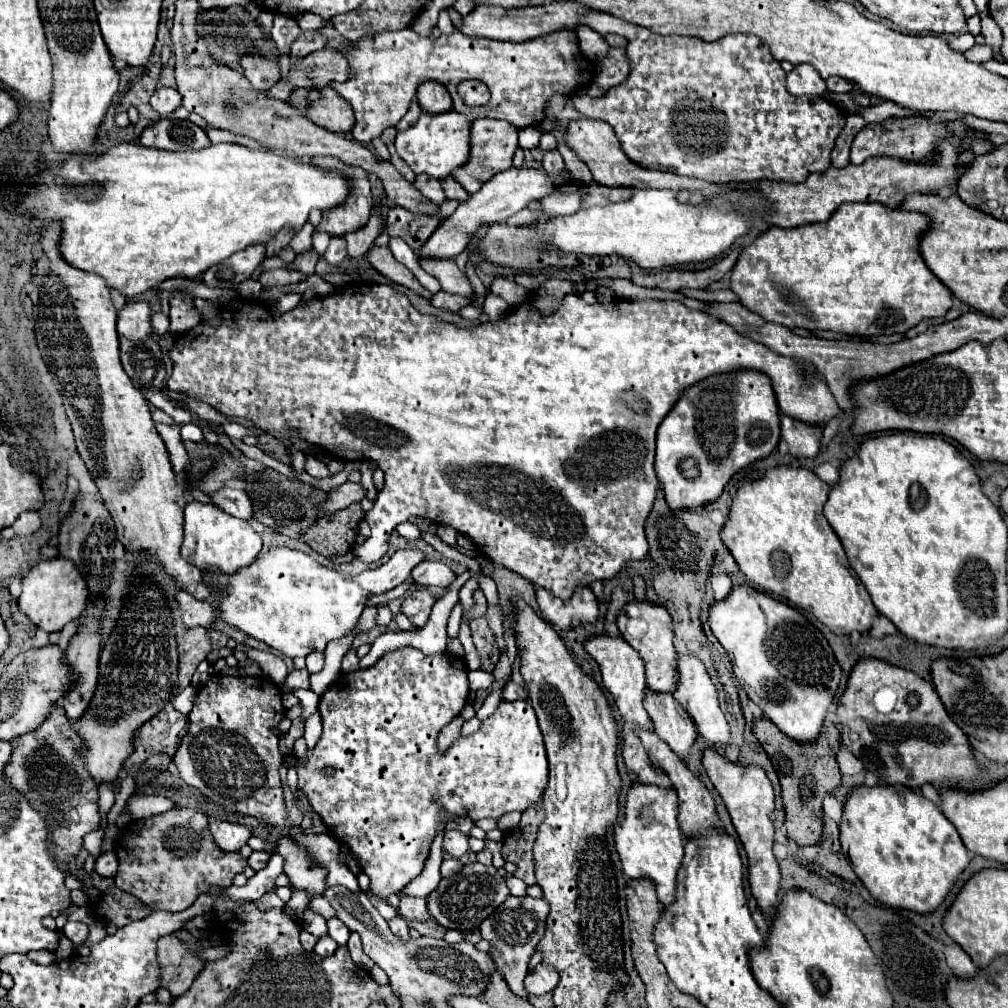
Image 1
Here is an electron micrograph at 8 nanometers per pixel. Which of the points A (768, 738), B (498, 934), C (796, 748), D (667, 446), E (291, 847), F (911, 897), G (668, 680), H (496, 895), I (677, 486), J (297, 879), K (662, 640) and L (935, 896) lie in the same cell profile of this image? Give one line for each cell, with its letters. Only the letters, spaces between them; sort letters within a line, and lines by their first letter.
A C
B
D I
E J
F L
G K
H

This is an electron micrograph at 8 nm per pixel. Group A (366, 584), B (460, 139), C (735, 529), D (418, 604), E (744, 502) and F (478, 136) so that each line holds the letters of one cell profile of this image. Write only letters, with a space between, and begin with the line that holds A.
A
B
C E
D
F

